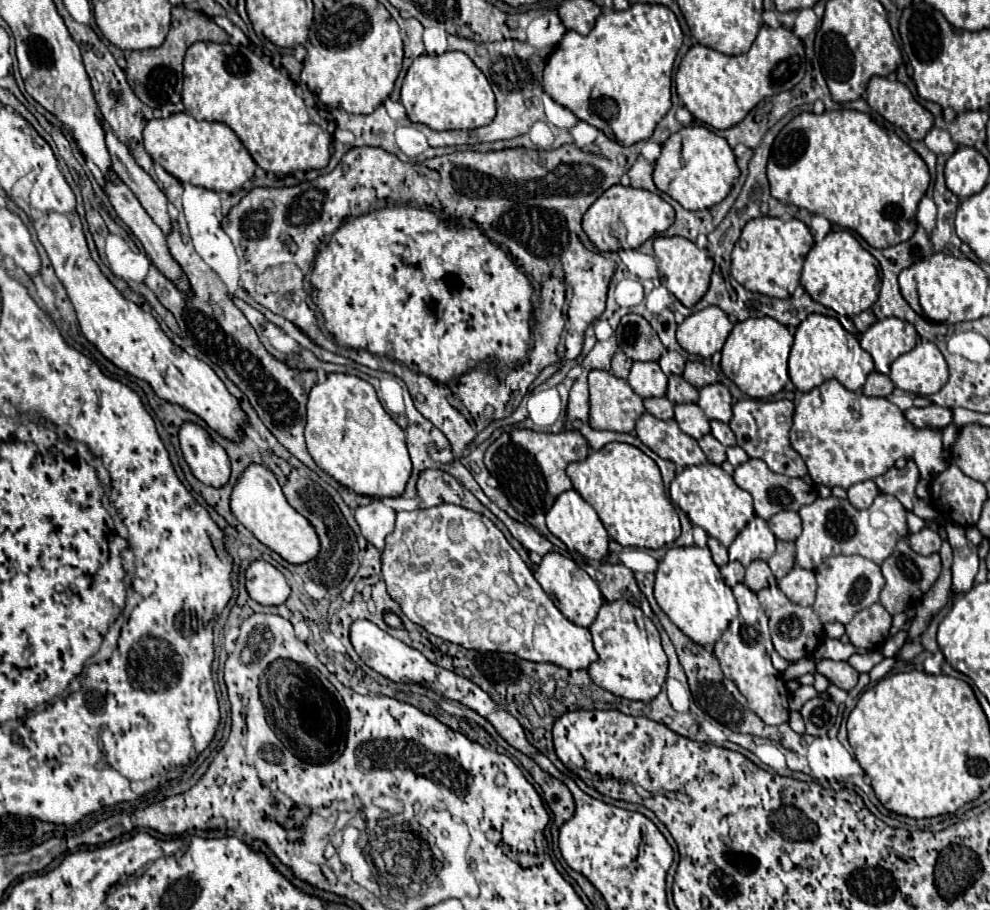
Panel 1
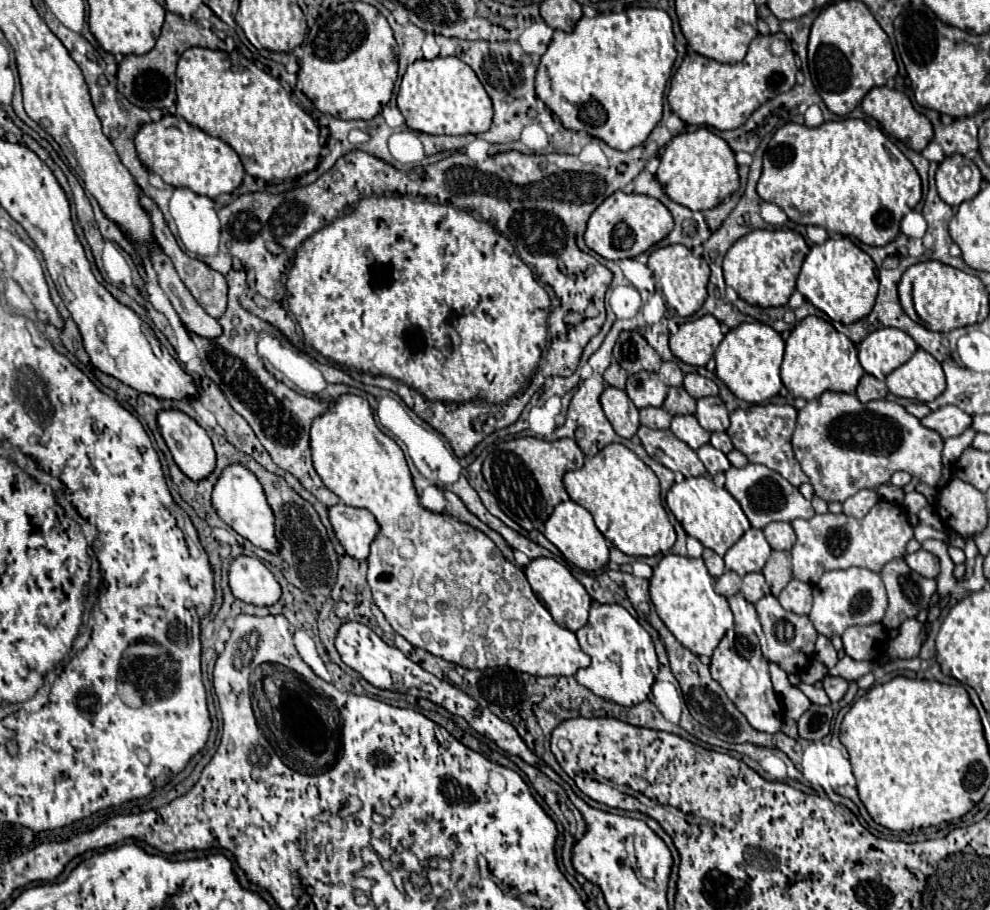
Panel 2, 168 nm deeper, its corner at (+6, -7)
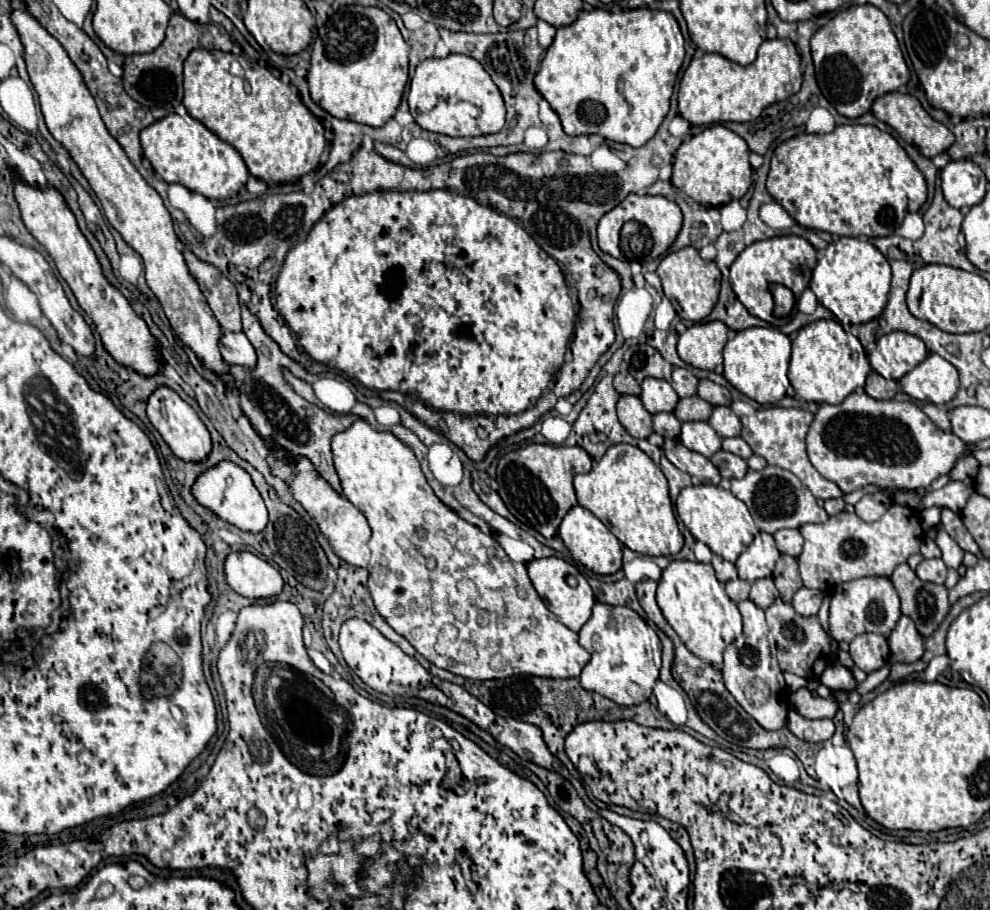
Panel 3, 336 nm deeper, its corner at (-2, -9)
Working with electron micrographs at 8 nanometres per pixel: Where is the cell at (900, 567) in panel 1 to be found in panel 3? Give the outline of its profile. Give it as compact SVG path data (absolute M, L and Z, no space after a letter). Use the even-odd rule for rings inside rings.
M899 564L891 582L901 598L901 612L915 622L921 636L931 636L949 612L947 588L919 580L909 564Z

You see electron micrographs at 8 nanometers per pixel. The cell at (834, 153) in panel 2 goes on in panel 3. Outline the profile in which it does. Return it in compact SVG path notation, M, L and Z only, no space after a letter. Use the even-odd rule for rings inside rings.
M837 126L829 134L799 134L781 142L771 156L767 192L777 200L801 226L825 230L835 236L879 238L893 234L909 212L919 212L927 200L927 184L909 154L897 140L875 126Z

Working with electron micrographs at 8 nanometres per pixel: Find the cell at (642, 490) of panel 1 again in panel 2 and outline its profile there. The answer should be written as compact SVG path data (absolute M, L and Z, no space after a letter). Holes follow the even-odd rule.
M605 446L593 458L587 458L583 468L567 472L563 482L571 500L591 512L601 534L621 552L637 558L655 556L667 554L675 544L675 530L661 502L659 480L655 472L627 446Z

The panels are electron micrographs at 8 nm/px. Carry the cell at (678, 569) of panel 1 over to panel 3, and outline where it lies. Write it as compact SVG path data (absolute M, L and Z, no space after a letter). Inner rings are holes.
M673 560L659 580L657 604L665 620L697 658L717 668L723 664L723 650L741 634L743 624L737 604L725 594L725 586L715 578L711 564Z

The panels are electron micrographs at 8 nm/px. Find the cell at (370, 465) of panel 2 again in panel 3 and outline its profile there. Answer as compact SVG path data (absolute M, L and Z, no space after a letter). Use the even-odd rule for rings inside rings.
M357 418L345 432L333 436L331 452L345 498L365 514L373 530L369 540L369 590L375 608L421 656L443 670L473 680L515 674L577 678L581 674L589 662L589 652L579 644L577 632L553 616L535 592L525 564L513 562L491 534L483 534L477 526L453 514L433 494L409 446L391 432L379 432L367 420Z

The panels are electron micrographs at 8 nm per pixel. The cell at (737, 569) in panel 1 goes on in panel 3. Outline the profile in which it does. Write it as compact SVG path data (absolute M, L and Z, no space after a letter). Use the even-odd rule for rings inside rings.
M741 578L731 580L731 582L727 582L727 584L725 584L727 596L729 596L733 602L747 600L747 596L749 596L749 588L751 588L751 584L749 584L747 580L741 580Z

